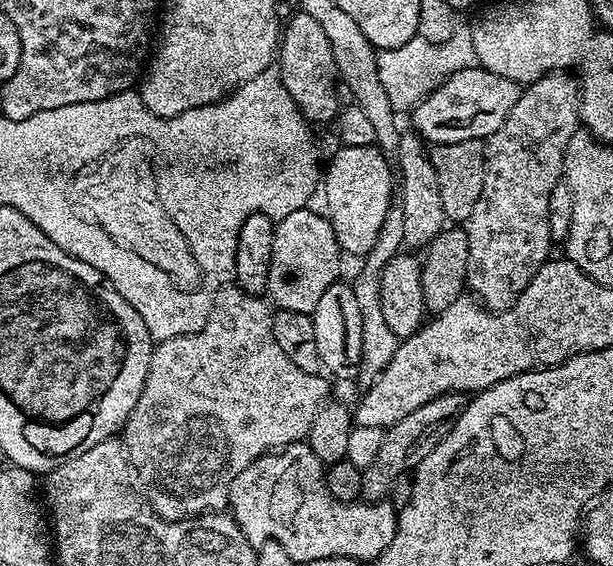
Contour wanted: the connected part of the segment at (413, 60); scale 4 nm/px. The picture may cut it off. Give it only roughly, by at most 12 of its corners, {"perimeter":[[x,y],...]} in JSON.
{"perimeter":[[469,26],[444,44],[378,50],[379,81],[412,112],[455,72],[478,65]]}

